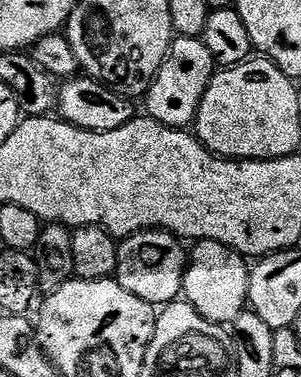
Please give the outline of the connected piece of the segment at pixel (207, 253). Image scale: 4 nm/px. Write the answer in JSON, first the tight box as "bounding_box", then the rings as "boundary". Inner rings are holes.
{"bounding_box":[182,240,249,326],"boundary":[[[201,240],[190,249],[187,272],[183,276],[182,295],[209,322],[224,326],[234,325],[235,320],[248,307],[249,278],[248,261],[221,242]]]}

